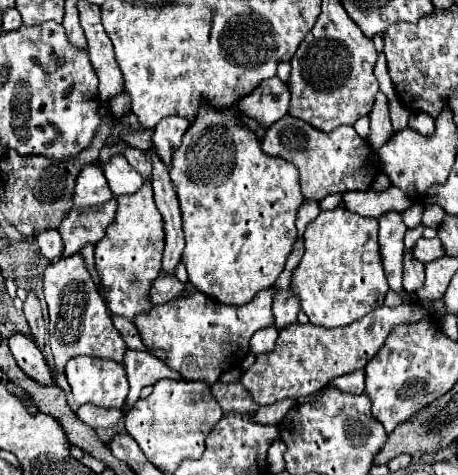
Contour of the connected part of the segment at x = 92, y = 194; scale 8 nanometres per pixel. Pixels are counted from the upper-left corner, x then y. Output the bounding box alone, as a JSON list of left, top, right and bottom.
[73,163,113,207]

